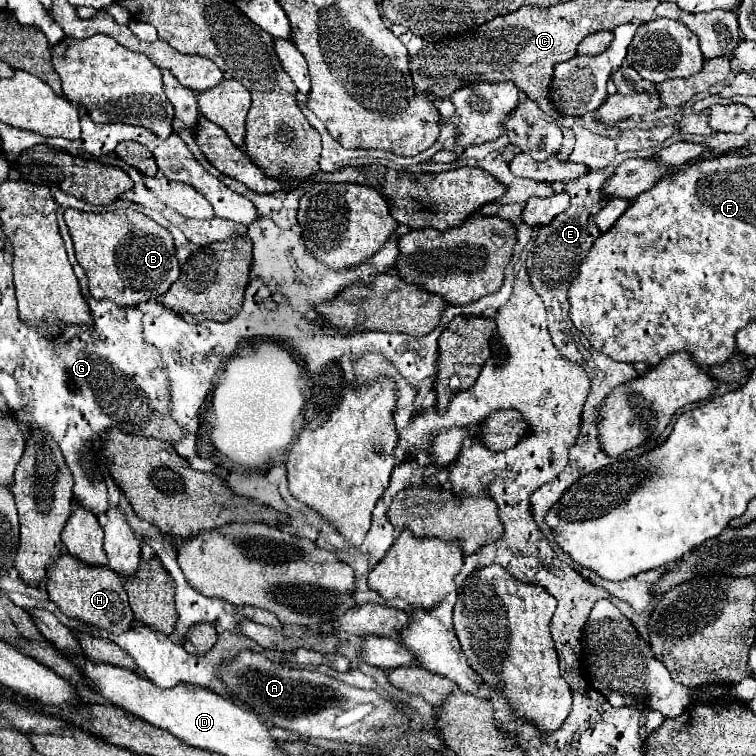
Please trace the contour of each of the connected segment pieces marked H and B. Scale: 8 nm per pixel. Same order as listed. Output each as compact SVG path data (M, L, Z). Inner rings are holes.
M61 554L61 558L55 560L55 566L47 570L47 594L65 616L83 620L85 624L97 626L101 630L119 634L129 630L133 624L133 612L129 608L121 578L109 568L87 566L75 560L71 554Z
M67 208L65 224L73 238L77 262L89 278L91 296L97 300L113 300L119 306L135 306L165 294L179 278L179 262L171 234L141 212L109 210L93 214Z

